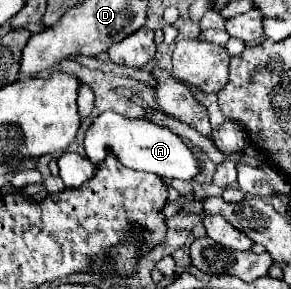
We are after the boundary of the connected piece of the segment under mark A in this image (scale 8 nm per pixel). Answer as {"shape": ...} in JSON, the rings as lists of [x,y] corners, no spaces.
{"shape":[[[111,110],[97,116],[85,134],[85,154],[91,164],[97,166],[101,160],[105,160],[109,152],[117,154],[127,168],[153,172],[163,180],[191,180],[201,172],[201,160],[197,158],[197,154],[193,154],[193,150],[169,128],[149,120],[131,120]]]}

